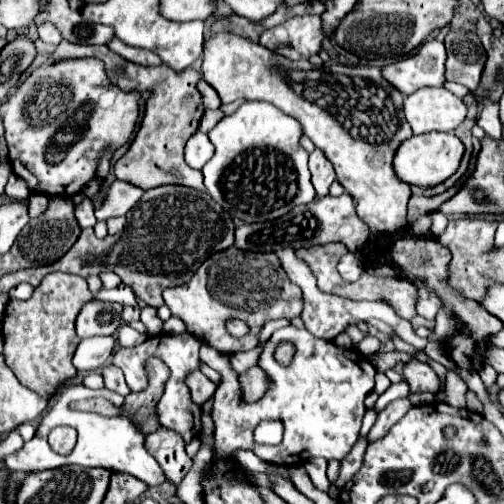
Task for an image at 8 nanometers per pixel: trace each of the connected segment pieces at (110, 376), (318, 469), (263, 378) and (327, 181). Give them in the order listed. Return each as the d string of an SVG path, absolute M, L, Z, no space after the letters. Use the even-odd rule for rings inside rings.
M114 364L104 366L102 368L102 376L104 376L104 386L106 388L110 388L110 390L122 394L122 396L130 394L130 388L128 388L128 384L124 380L124 372L118 366L114 366Z
M322 457L312 458L307 460L303 466L313 484L317 488L327 492L327 489L331 484L326 474L327 460Z
M254 366L240 376L240 384L242 384L242 390L244 390L244 400L246 402L256 402L268 390L266 386L270 386L270 380L268 380L268 376L262 368Z
M316 148L310 154L308 168L310 168L310 174L312 174L312 184L316 188L316 194L326 196L330 184L336 180L336 174L334 174L334 168L332 168L330 160Z

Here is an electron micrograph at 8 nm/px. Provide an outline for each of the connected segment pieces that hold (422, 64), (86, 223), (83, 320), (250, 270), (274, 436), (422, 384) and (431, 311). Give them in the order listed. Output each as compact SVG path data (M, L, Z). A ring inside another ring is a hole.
M428 40L414 56L386 66L382 72L390 80L390 84L394 84L404 96L408 96L420 88L444 86L444 62L444 44L438 40Z
M86 198L82 204L76 206L76 220L80 224L80 228L92 228L96 224L96 216L94 216L94 204L90 198Z
M96 298L88 300L76 320L78 336L90 338L90 336L114 334L124 324L122 310L124 306L118 302L102 302Z
M236 246L208 256L190 278L190 282L168 288L162 296L170 312L184 320L192 336L224 354L254 348L258 344L258 334L266 322L278 318L292 320L302 312L302 292L296 284L286 280L278 258L266 252L242 252ZM228 318L246 320L250 334L244 338L232 338L224 326Z
M262 421L254 430L254 439L258 444L273 443L279 444L283 437L283 425L280 421Z
M410 360L404 366L404 380L410 384L411 393L432 392L436 394L440 390L440 378L438 374L418 360Z
M418 286L418 292L420 292L418 306L416 306L418 314L428 320L434 320L434 316L438 314L438 308L442 308L442 304L438 304L438 298L434 296L434 292L426 292L426 288Z

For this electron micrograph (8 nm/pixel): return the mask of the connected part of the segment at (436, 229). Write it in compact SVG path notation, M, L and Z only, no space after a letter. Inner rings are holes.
M434 212L430 218L432 218L432 228L430 228L432 236L440 236L440 234L446 230L448 218L446 218L446 216L442 216L442 212Z

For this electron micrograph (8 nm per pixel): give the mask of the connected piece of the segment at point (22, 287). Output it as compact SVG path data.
M18 284L18 286L14 286L8 294L10 294L10 298L28 300L28 298L32 296L32 292L34 292L34 286L30 286L30 284Z

